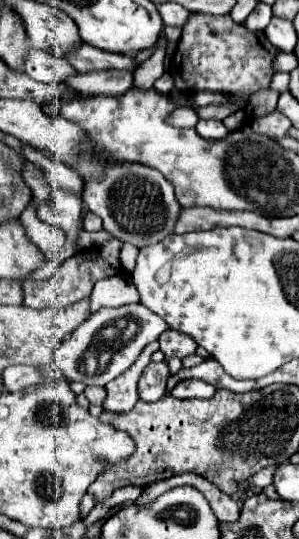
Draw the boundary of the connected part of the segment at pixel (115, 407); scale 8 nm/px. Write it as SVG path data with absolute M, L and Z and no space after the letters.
M159 342L148 343L144 351L140 353L140 357L136 359L136 363L132 365L132 369L126 369L120 377L116 377L114 381L110 381L104 389L106 389L106 401L104 401L104 411L114 411L114 413L124 413L128 409L132 409L138 401L138 379L144 371L144 367L150 363L150 355L159 349Z

